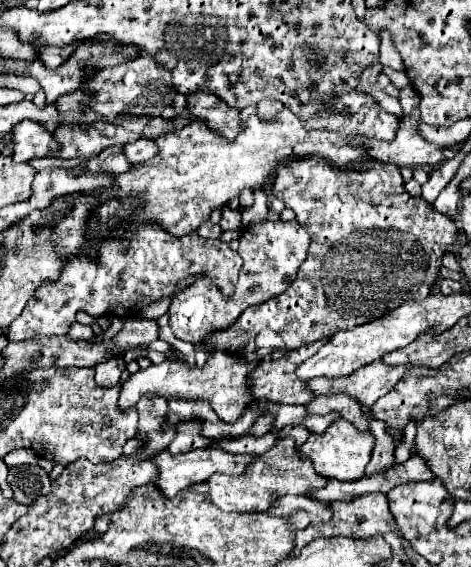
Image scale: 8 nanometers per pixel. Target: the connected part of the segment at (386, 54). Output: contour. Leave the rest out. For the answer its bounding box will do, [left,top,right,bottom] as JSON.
[378,30,404,70]

